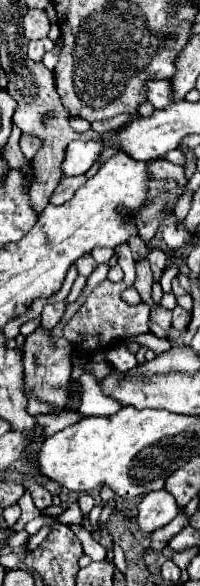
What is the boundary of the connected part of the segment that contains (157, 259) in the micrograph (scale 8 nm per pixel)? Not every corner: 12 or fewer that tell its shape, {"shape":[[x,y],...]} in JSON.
{"shape":[[151,248],[147,260],[151,262],[155,280],[165,270],[167,254],[161,248]]}

